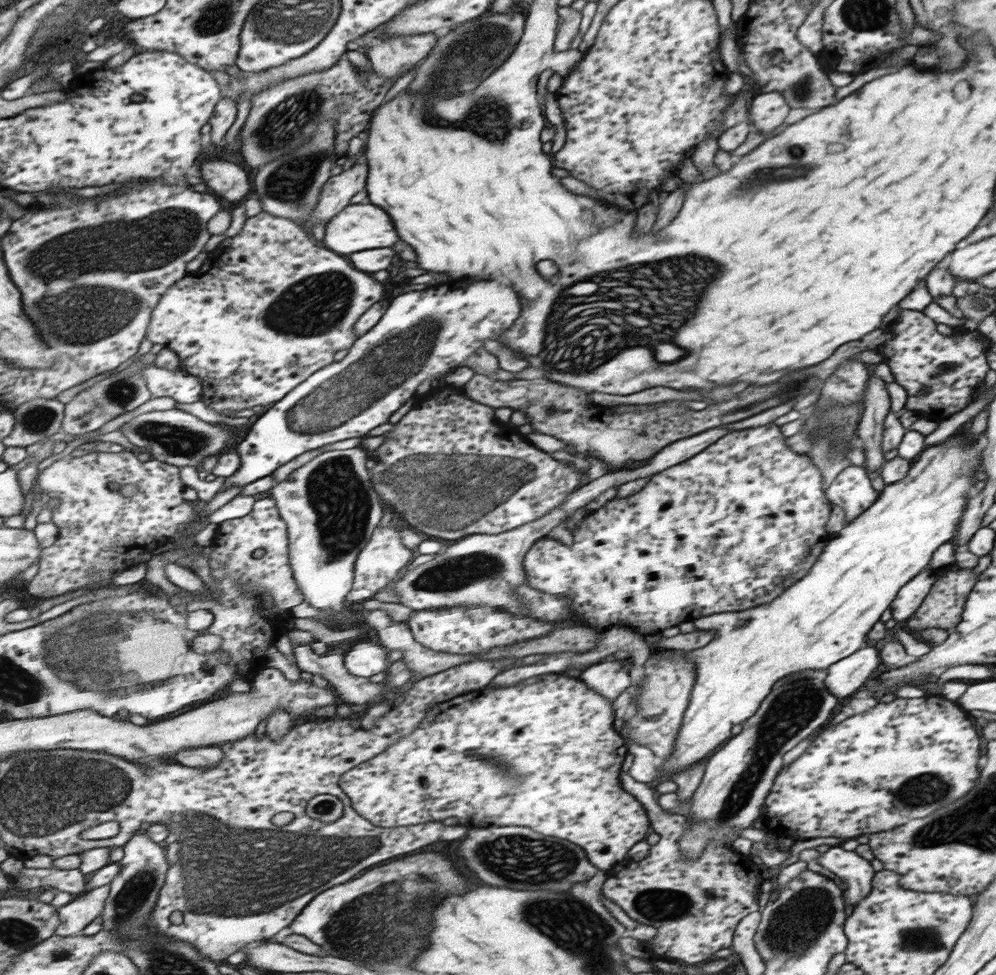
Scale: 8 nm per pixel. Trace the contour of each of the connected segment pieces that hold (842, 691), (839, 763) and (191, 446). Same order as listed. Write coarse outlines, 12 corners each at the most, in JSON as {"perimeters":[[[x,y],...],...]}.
{"perimeters":[[[863,648],[827,668],[827,692],[853,694],[879,664],[876,648]],[[941,696],[827,726],[779,770],[783,838],[901,826],[978,782]],[[183,410],[139,414],[118,429],[154,459],[194,466],[231,432]]]}

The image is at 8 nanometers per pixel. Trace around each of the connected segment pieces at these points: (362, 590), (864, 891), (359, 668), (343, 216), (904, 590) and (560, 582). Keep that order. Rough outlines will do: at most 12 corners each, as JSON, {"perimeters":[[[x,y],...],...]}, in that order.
{"perimeters":[[[393,528],[374,530],[347,603],[361,603],[413,560]],[[833,846],[817,864],[845,884],[854,906],[870,892],[873,870],[855,852]],[[359,642],[350,646],[345,666],[369,678],[385,670],[385,648]],[[350,204],[325,226],[322,244],[348,257],[397,242],[382,208]],[[921,570],[899,588],[891,618],[907,620],[919,608],[935,571]],[[770,423],[608,496],[526,585],[653,637],[771,601],[832,505]]]}

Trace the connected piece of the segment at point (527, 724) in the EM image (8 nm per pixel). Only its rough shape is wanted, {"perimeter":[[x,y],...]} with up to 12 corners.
{"perimeter":[[532,676],[437,703],[342,776],[375,826],[649,828],[611,702]]}

